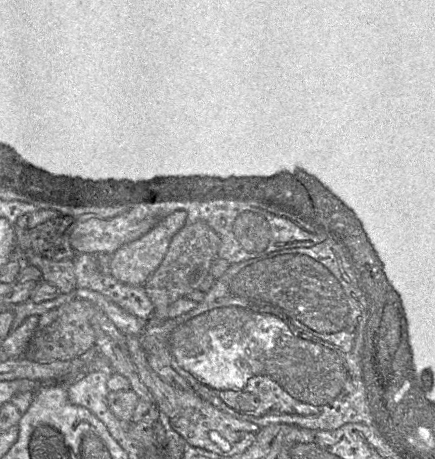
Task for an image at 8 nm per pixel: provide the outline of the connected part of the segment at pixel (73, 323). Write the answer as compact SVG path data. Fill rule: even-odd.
M73 299L39 316L39 324L22 357L34 362L45 363L54 360L72 360L84 355L96 343L95 333L90 323L96 309L87 300Z

